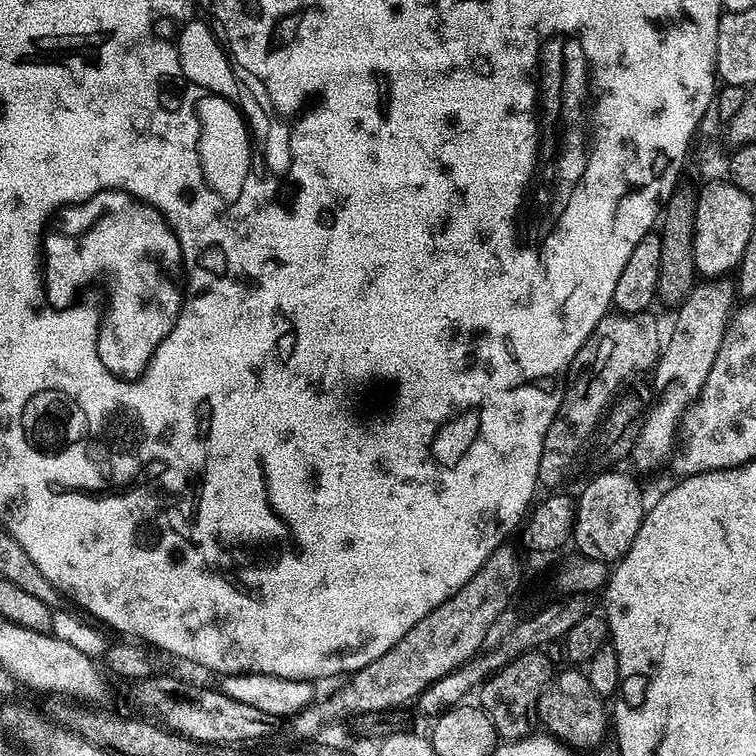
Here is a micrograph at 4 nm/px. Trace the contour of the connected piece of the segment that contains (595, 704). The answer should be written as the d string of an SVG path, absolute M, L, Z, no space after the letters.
M580 670L557 671L547 686L536 707L539 723L544 723L543 731L569 749L596 748L604 740L604 731L609 731L610 716L605 701L594 694L587 675Z

